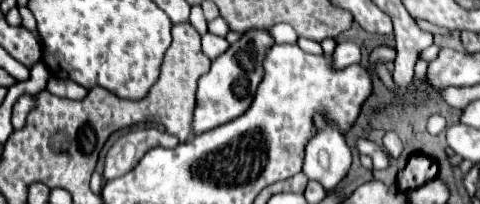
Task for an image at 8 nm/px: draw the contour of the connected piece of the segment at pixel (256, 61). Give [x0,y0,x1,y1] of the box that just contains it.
[194,31,274,133]

